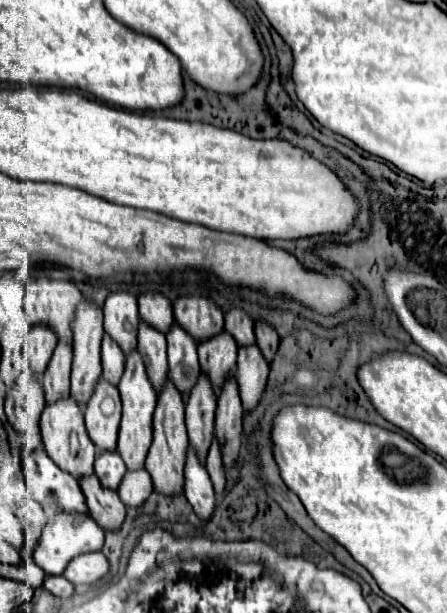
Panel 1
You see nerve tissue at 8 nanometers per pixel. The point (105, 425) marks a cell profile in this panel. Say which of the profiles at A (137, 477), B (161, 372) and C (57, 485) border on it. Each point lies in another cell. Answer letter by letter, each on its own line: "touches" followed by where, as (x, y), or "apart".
A: apart
B: apart
C: apart

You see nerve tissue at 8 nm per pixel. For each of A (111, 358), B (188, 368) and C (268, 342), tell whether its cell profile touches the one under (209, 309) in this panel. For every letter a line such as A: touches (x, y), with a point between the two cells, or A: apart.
A: apart
B: touches (186, 332)
C: apart

